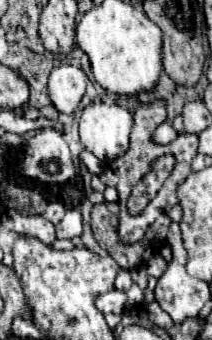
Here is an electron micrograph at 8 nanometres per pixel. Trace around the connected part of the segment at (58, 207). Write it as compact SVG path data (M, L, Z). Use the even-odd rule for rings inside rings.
M60 200L49 202L45 213L43 213L43 217L55 225L63 219L63 215L65 215L65 205Z

